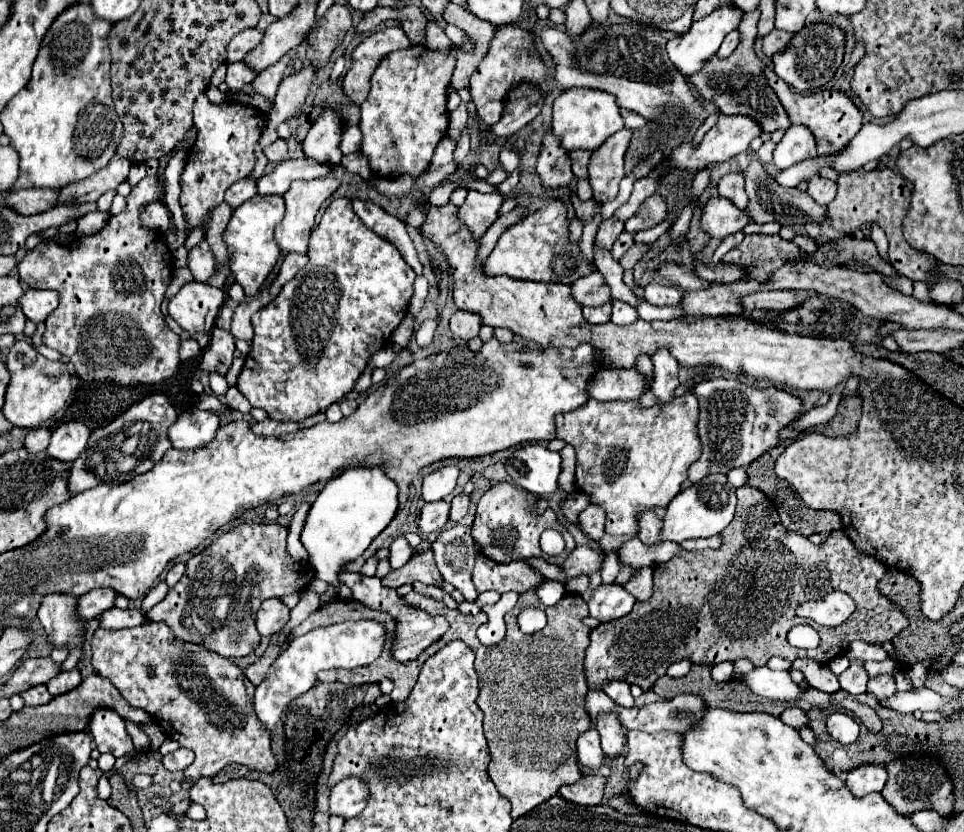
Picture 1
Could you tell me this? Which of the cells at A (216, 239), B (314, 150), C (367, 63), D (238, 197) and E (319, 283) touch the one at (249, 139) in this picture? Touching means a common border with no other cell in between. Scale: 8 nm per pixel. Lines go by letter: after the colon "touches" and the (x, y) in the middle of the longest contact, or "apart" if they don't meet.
A: touches (212, 213)
B: apart
C: apart
D: touches (231, 185)
E: apart

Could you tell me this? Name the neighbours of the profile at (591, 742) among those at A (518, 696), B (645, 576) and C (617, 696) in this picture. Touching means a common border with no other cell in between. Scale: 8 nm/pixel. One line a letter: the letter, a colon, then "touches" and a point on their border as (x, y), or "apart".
A: touches (575, 742)
B: apart
C: apart

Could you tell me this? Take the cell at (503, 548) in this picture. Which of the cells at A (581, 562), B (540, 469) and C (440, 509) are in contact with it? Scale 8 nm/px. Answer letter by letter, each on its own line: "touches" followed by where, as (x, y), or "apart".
A: touches (567, 556)
B: touches (525, 490)
C: apart

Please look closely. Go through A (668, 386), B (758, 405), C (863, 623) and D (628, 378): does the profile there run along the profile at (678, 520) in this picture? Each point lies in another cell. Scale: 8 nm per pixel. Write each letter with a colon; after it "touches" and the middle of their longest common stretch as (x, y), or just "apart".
A: apart
B: touches (710, 474)
C: touches (734, 510)
D: apart

